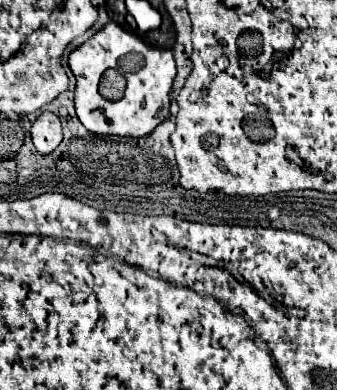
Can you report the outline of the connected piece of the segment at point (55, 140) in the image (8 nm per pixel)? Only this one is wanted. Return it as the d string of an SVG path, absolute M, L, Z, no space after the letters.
M42 113L30 129L32 143L38 153L48 155L62 143L62 125L54 113Z

